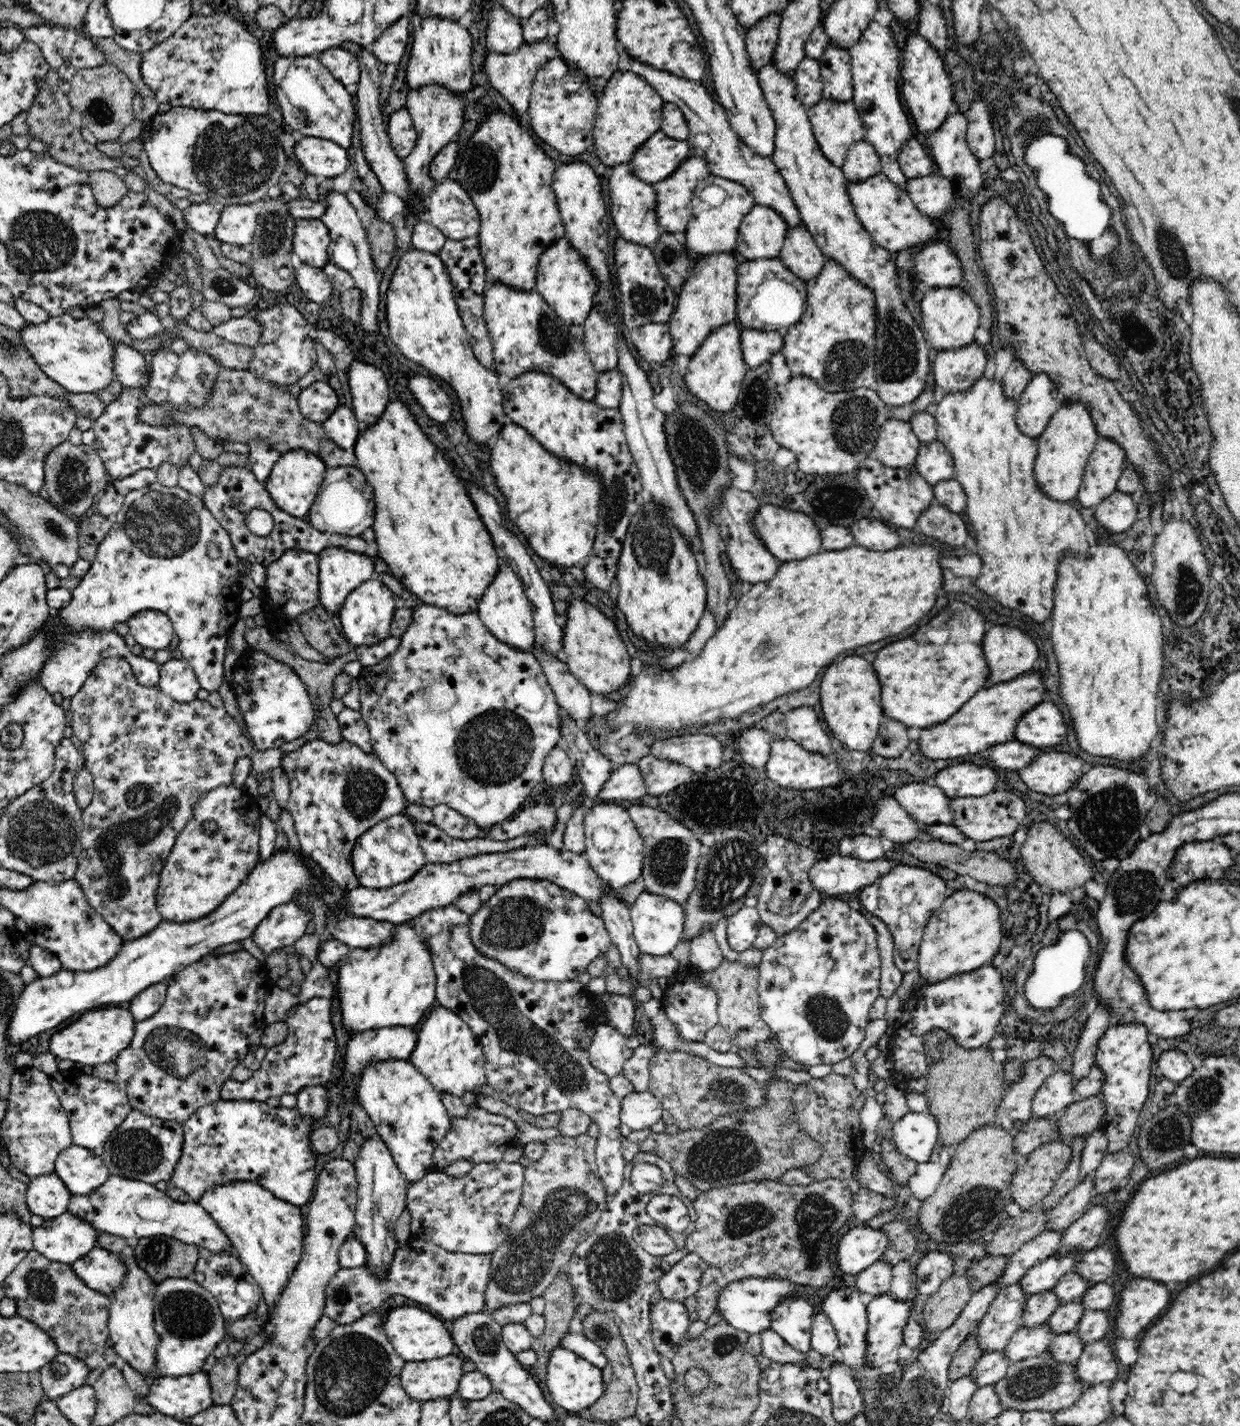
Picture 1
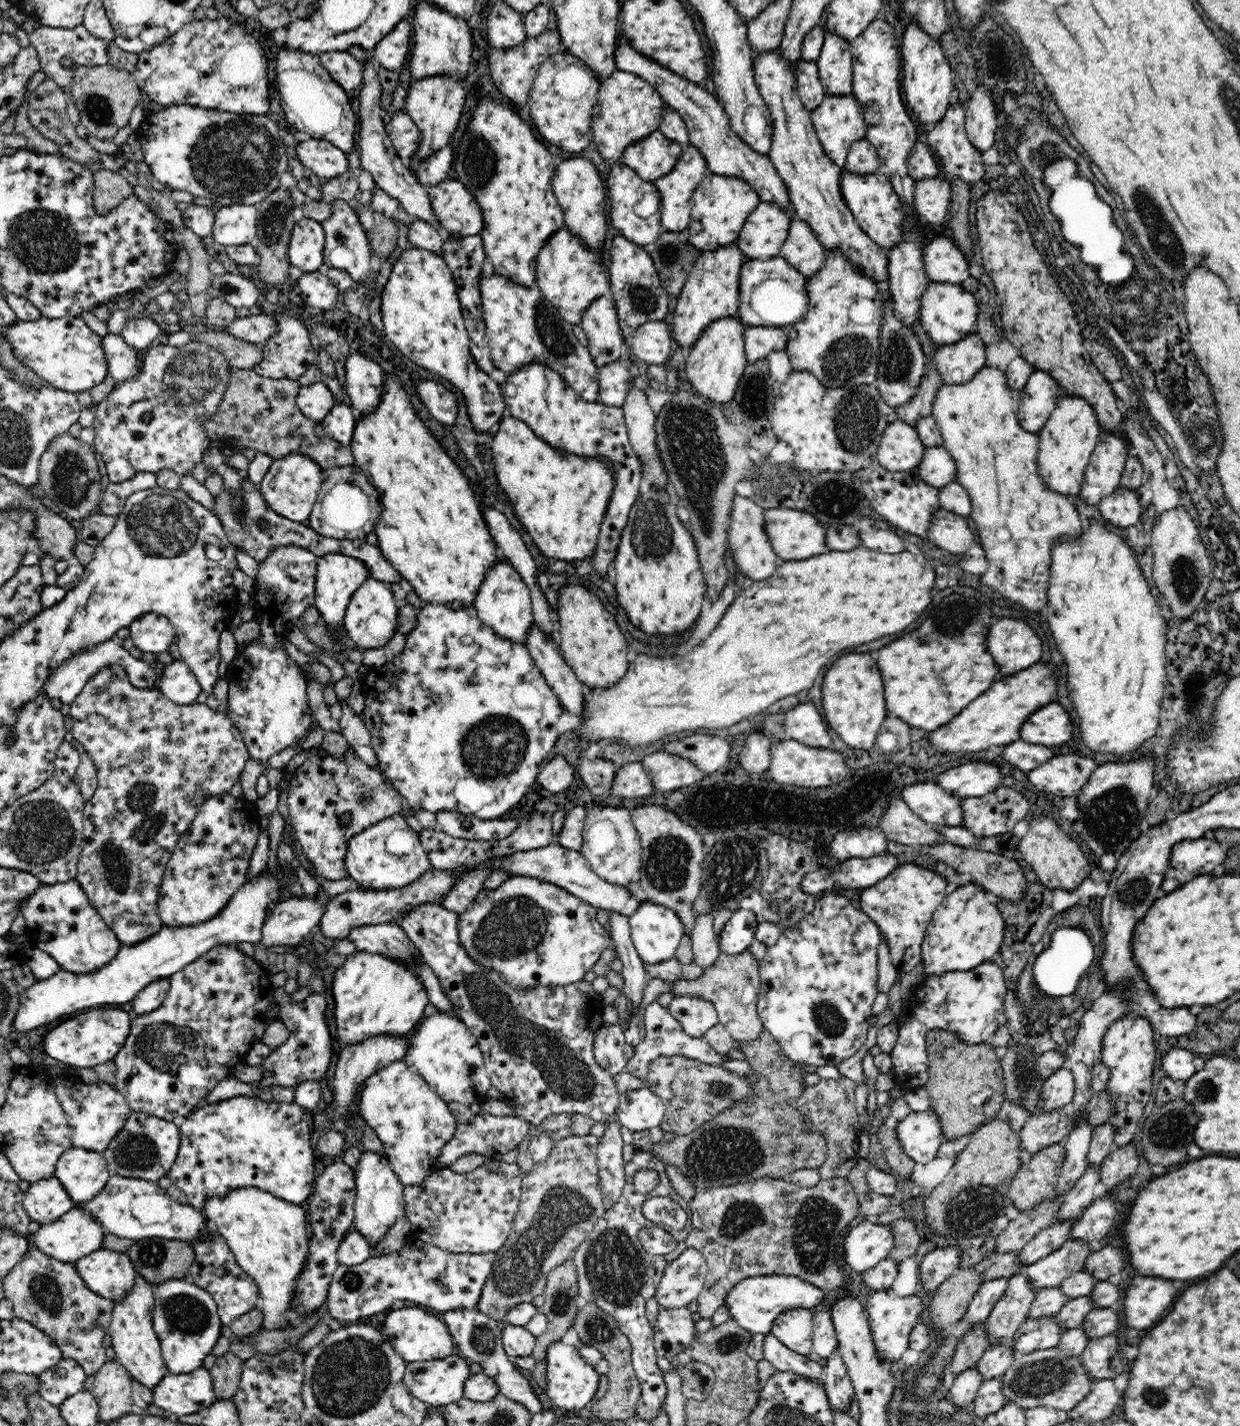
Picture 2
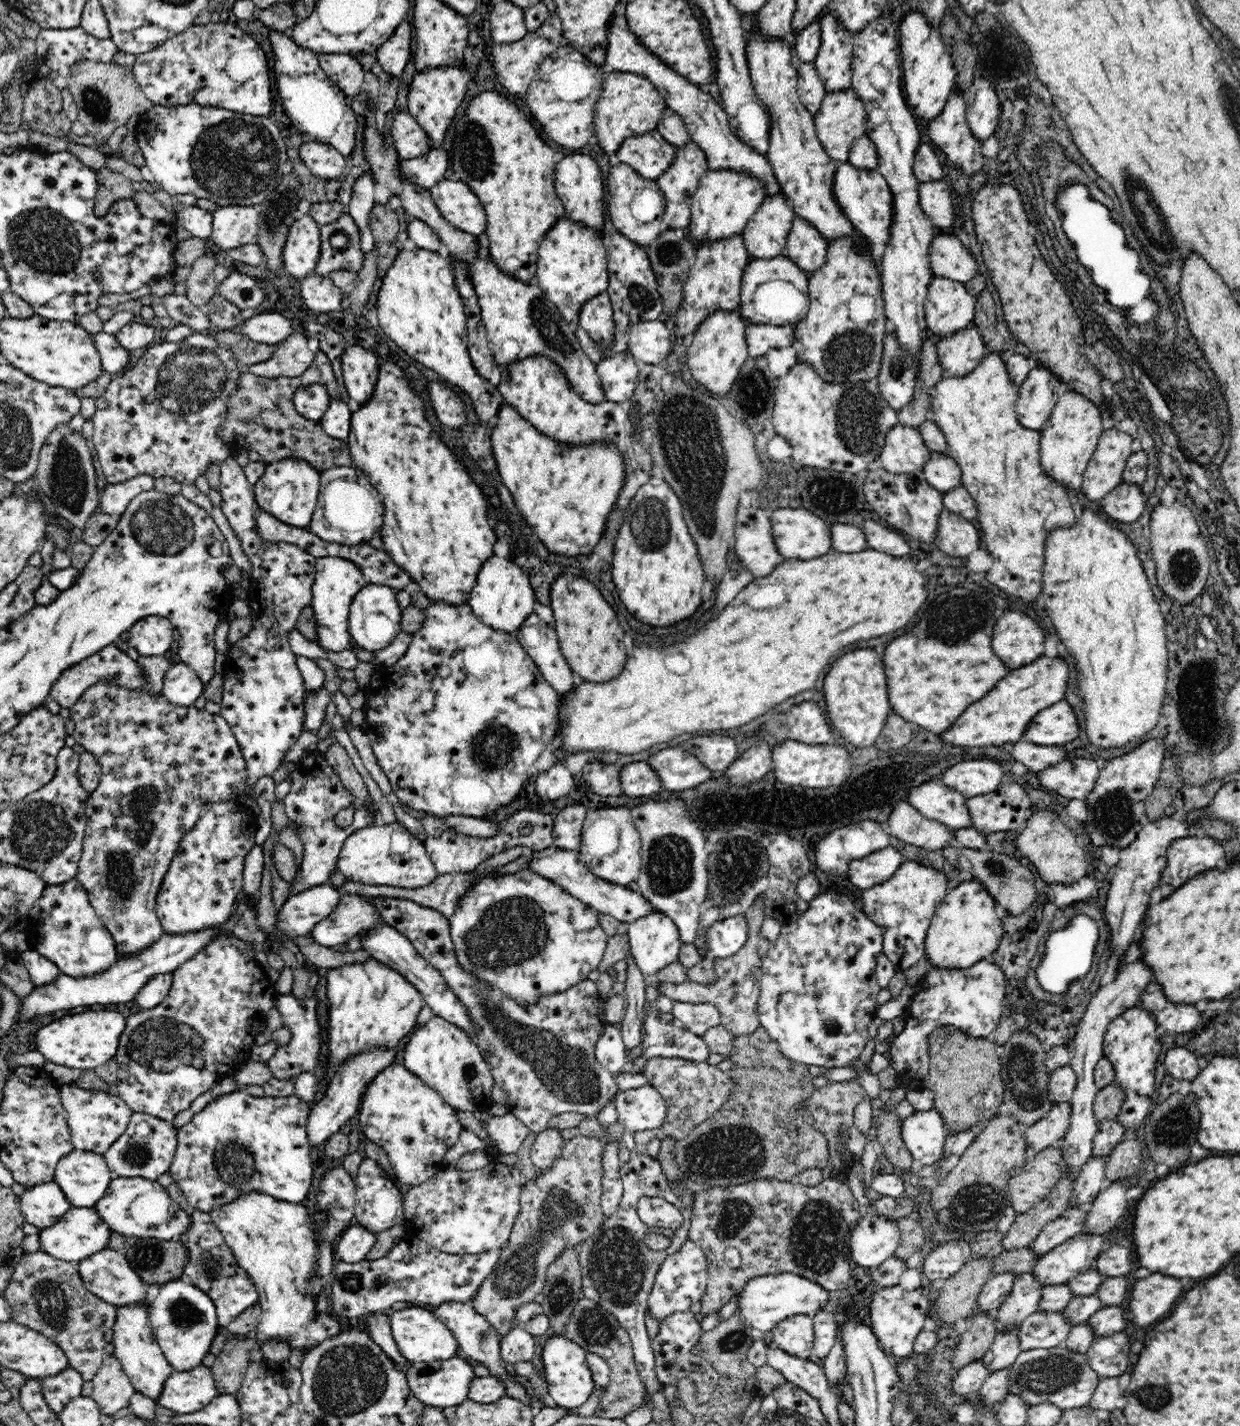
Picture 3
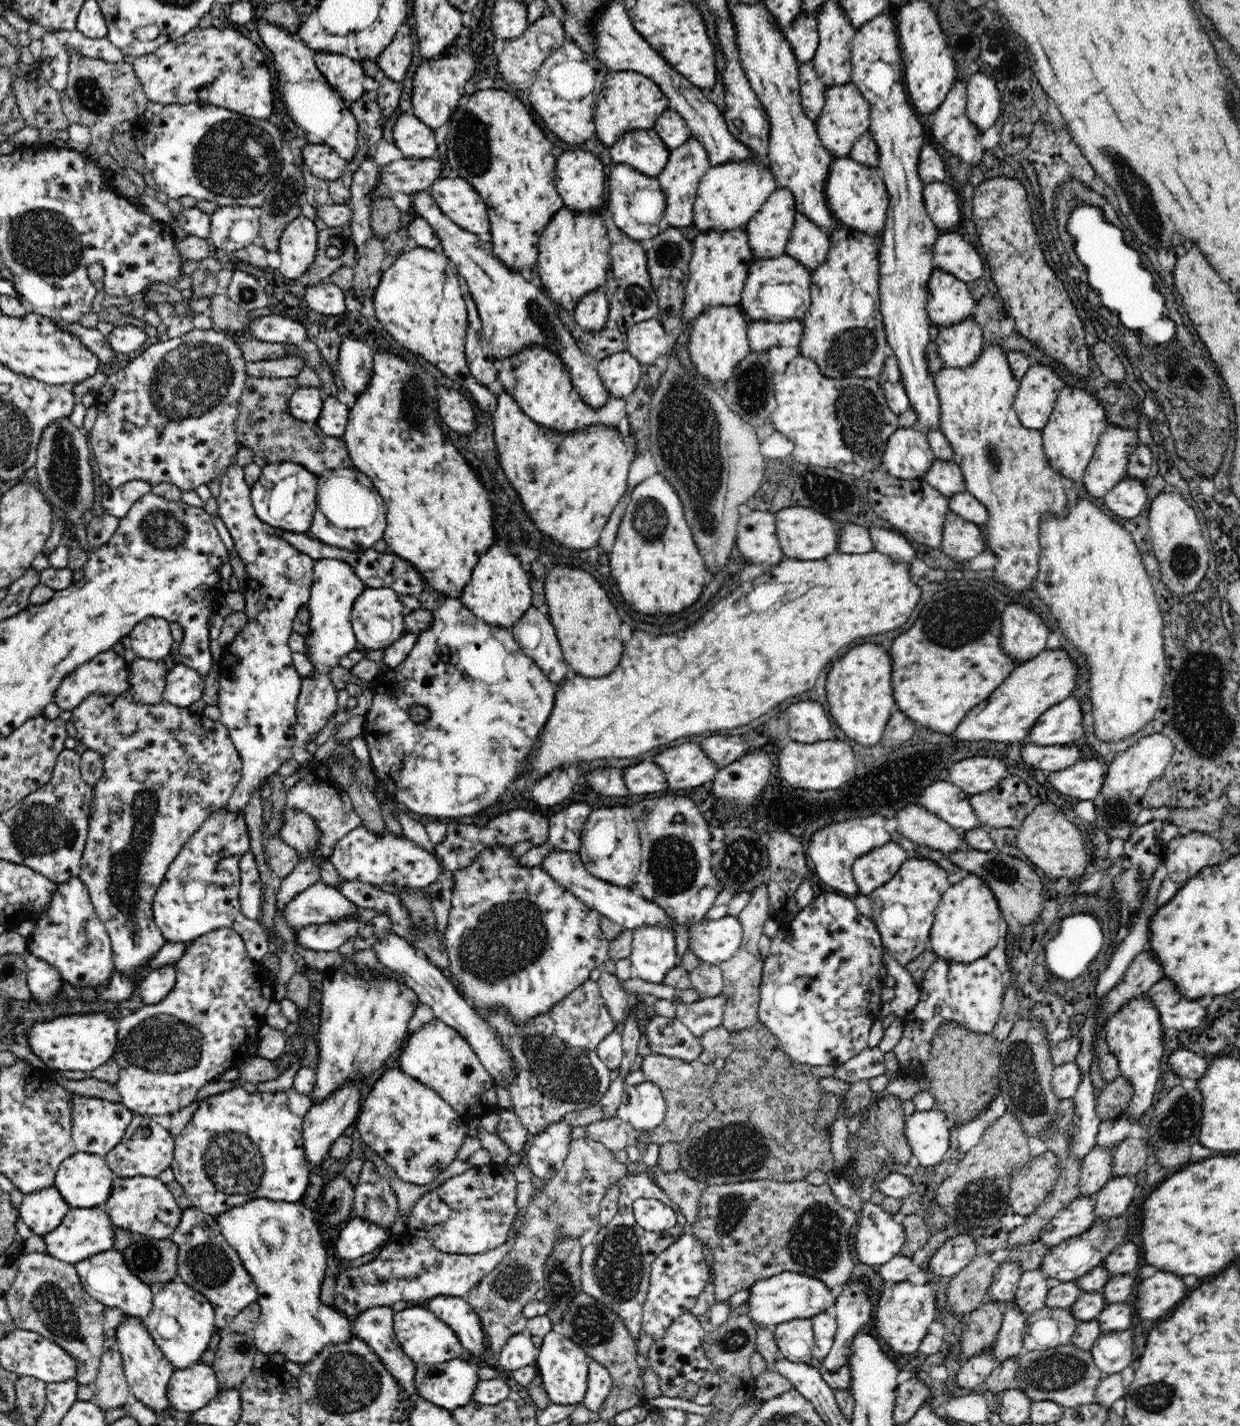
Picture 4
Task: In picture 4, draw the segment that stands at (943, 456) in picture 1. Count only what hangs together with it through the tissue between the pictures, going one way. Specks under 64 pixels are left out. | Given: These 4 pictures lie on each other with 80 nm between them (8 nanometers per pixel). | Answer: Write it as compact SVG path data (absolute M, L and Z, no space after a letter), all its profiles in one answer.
M935 459L932 468L926 472L925 479L948 498L967 490L963 472L954 461Z

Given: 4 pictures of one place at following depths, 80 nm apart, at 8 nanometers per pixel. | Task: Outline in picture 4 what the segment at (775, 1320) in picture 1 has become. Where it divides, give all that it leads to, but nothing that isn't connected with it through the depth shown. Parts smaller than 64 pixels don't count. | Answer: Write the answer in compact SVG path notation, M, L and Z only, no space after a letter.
M792 1319L773 1330L778 1348L786 1359L810 1365L815 1343L811 1319Z

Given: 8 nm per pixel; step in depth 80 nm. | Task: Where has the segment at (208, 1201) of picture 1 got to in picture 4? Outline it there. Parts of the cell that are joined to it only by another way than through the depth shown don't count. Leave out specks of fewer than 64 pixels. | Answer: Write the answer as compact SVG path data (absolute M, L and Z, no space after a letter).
M267 1199L260 1200L247 1200L244 1205L240 1205L226 1214L220 1214L216 1216L218 1224L221 1226L222 1234L226 1237L228 1244L232 1245L232 1248L236 1250L239 1257L244 1264L244 1269L252 1277L252 1281L256 1283L257 1292L259 1293L258 1304L261 1308L261 1315L258 1318L258 1324L256 1328L252 1331L252 1336L254 1339L254 1344L257 1346L258 1352L262 1352L266 1356L278 1353L280 1356L284 1356L286 1360L295 1362L299 1366L304 1366L305 1364L311 1363L312 1360L316 1358L324 1349L332 1345L341 1345L347 1343L354 1335L352 1335L352 1326L348 1321L348 1318L340 1311L338 1311L334 1306L330 1304L325 1304L320 1300L320 1291L322 1282L326 1278L327 1270L327 1255L326 1247L322 1242L322 1236L318 1232L318 1226L316 1226L316 1220L314 1220L314 1214L305 1208L301 1202L299 1203L281 1203L280 1201L272 1201Z

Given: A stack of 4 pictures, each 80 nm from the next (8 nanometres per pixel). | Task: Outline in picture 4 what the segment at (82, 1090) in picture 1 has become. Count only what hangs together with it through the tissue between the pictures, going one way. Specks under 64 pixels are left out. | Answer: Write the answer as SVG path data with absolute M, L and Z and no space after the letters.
M75 1095L73 1100L72 1137L80 1152L106 1157L118 1144L133 1119L132 1111L124 1103L110 1102L100 1098Z

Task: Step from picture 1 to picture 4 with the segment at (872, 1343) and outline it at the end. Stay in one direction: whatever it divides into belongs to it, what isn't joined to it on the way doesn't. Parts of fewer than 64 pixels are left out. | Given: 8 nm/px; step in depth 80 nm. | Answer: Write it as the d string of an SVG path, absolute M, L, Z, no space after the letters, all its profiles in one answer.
M903 1281L889 1284L874 1310L874 1327L878 1330L883 1345L893 1353L912 1357L918 1355L921 1340L929 1333L928 1326L936 1320L936 1295L929 1283L912 1284Z

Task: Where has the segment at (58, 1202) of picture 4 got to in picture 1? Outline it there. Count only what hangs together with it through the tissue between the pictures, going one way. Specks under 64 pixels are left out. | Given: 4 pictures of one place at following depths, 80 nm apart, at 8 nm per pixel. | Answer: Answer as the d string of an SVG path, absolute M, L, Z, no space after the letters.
M54 1173L31 1180L27 1184L25 1198L32 1215L48 1220L69 1212L72 1196L64 1182Z

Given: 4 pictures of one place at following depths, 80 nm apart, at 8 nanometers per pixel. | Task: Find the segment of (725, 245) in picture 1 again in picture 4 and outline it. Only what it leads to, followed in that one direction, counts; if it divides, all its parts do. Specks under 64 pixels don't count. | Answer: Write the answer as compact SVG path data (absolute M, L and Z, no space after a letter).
M753 153L742 160L716 164L701 179L694 202L693 225L701 231L712 228L745 228L748 221L763 208L768 198L779 188L775 174L772 173L764 156Z

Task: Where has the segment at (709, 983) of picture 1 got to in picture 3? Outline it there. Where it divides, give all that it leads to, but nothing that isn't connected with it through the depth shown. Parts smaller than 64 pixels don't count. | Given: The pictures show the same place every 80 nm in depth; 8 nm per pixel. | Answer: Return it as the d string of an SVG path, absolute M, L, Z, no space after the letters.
M758 894L755 902L742 915L748 923L748 939L744 946L735 955L722 960L714 960L717 979L715 983L698 984L690 980L682 984L655 981L646 979L646 987L653 985L658 995L667 996L673 1002L690 1004L710 1003L718 1007L721 1014L721 1025L729 1030L735 1037L740 1034L750 1034L761 1026L758 1016L758 1001L760 994L761 976L763 973L761 957L758 955L758 941L762 938L761 927L765 916L765 894Z

